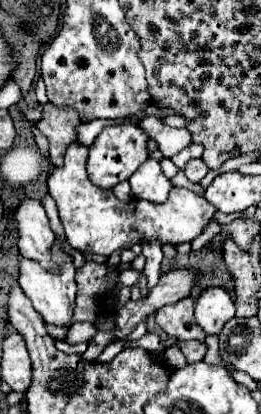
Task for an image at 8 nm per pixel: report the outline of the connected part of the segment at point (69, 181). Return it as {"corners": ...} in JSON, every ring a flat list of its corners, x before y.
{"corners":[[78,142,70,144,62,168,54,168,48,178,48,190,58,204,58,214,66,232,66,240,74,250,110,256,116,250,130,250,134,244,150,244,152,240,178,246,182,242,192,242,198,234,202,234,204,226,212,220,216,212,216,208,204,196,176,186,170,190,168,200,162,204,138,198,122,202,114,196,112,190,90,184,86,172,86,156,88,146]]}

